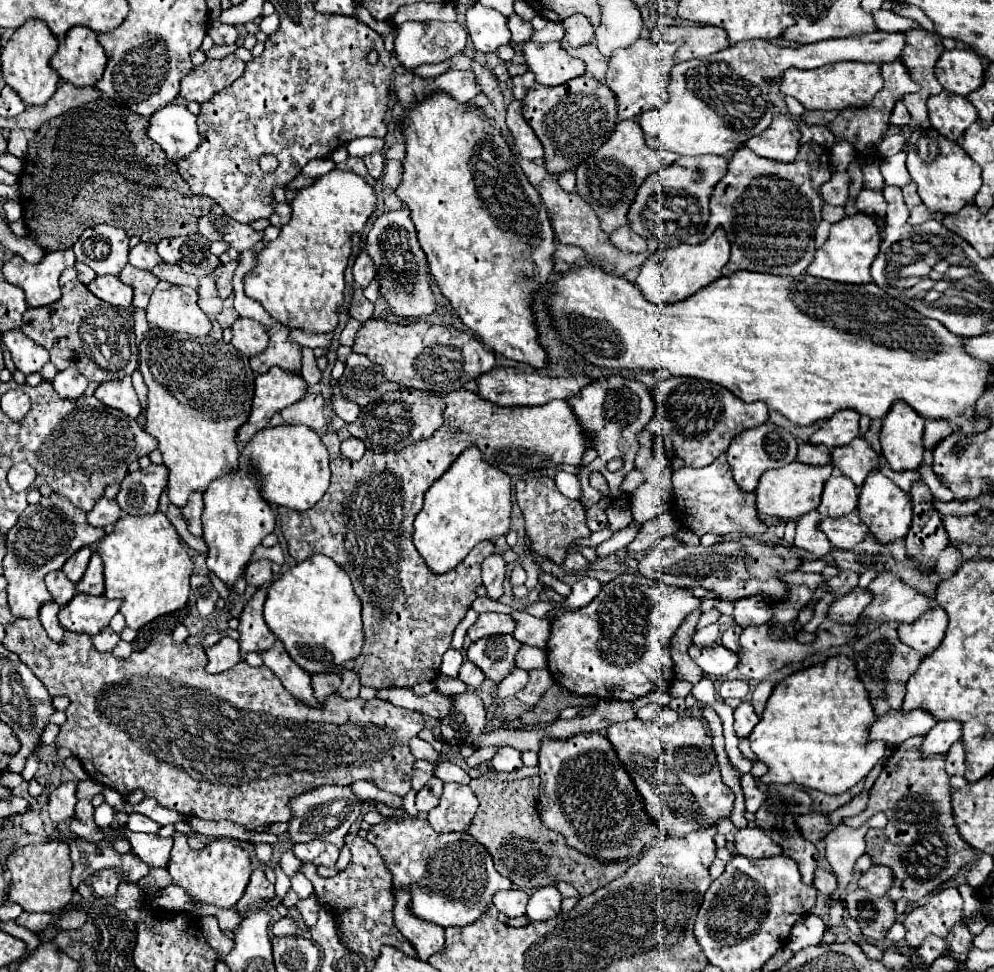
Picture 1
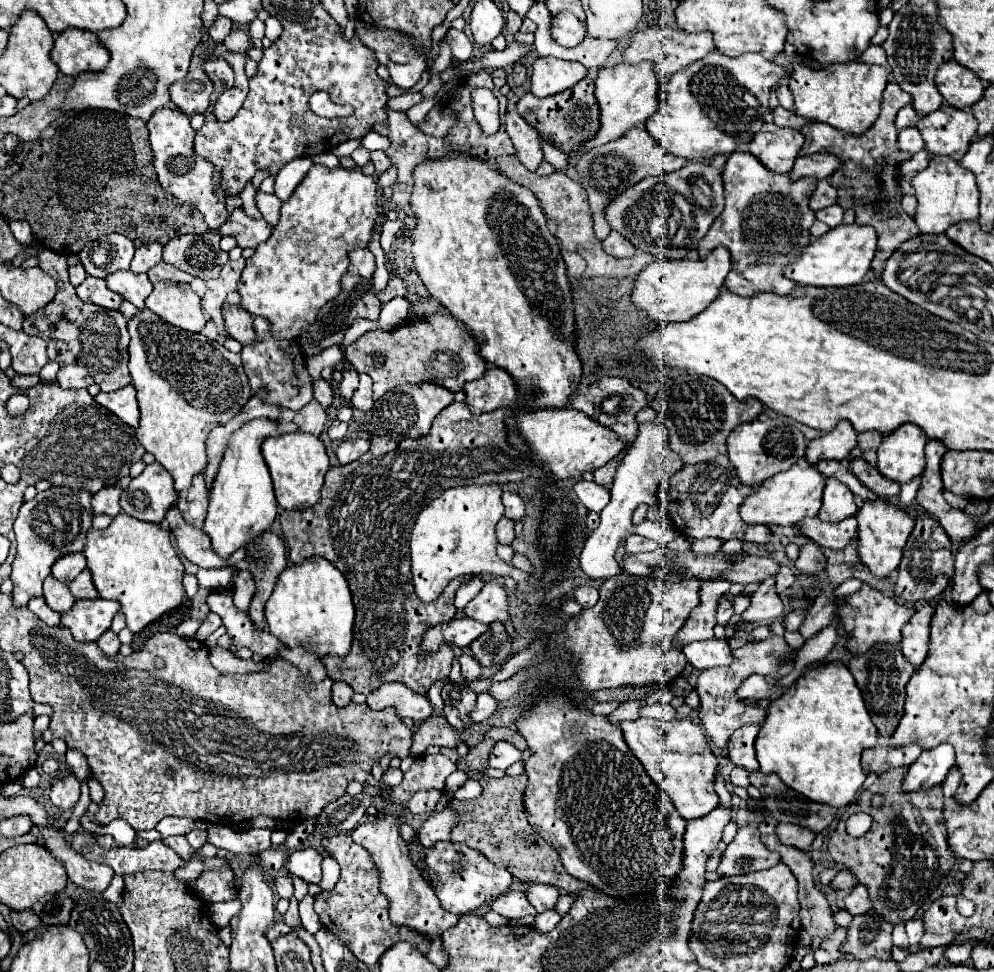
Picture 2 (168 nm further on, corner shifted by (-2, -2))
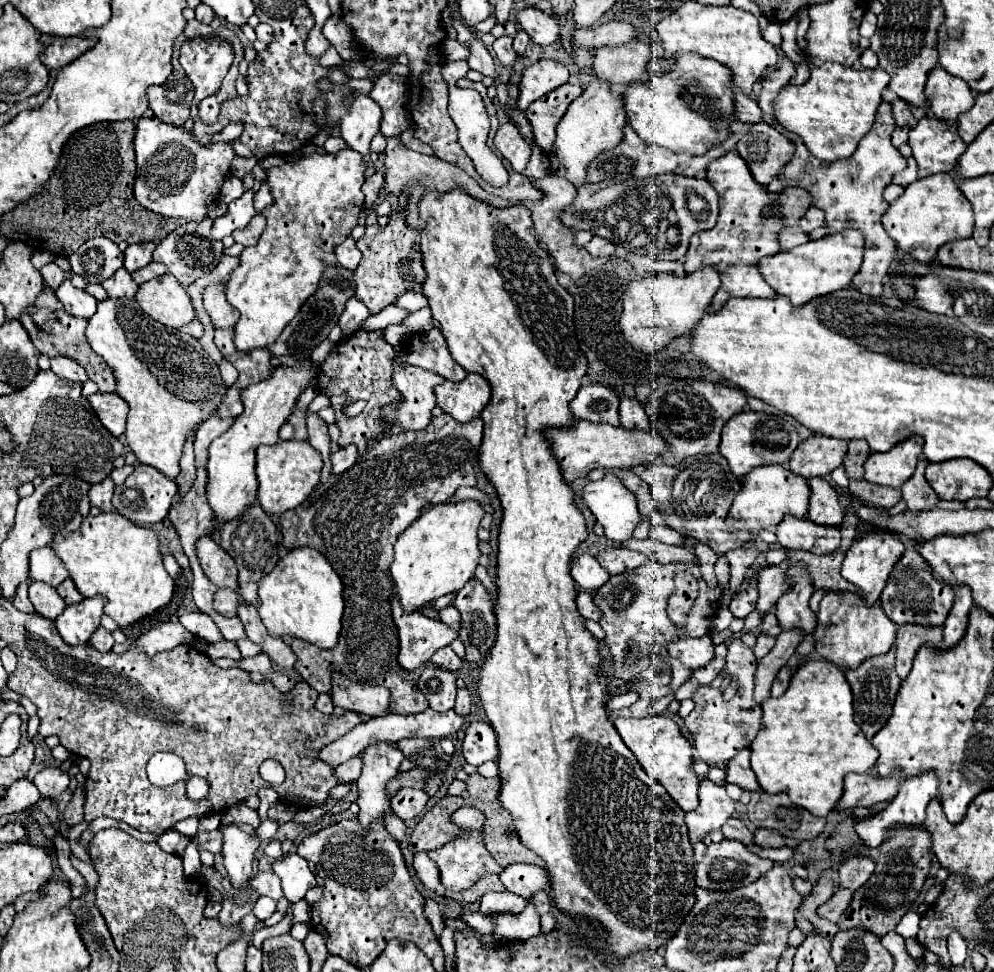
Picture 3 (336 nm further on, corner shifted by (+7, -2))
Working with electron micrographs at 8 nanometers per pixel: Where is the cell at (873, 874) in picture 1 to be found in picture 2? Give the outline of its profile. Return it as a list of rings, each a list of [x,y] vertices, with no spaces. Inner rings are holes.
[[[861,884],[855,886],[847,896],[845,896],[845,910],[851,916],[859,916],[863,912],[867,912],[871,908],[871,900],[867,896],[867,888],[863,888]]]

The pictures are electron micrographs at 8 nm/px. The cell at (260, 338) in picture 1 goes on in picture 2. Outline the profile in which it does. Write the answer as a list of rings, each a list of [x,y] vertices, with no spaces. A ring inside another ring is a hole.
[[[223,304],[221,310],[229,336],[241,344],[251,344],[251,340],[255,338],[255,330],[251,326],[253,324],[251,314],[247,314],[241,306],[229,306],[229,304]]]

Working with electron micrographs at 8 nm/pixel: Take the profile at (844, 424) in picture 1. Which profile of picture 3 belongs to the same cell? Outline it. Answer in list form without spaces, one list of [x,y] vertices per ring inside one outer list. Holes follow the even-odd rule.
[[[810,436],[800,442],[790,458],[790,470],[798,476],[826,476],[834,468],[838,468],[846,456],[848,442],[826,436]]]

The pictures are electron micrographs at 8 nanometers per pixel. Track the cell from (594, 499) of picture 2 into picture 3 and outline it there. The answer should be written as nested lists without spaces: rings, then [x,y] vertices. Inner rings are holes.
[[[612,474],[602,480],[588,482],[582,488],[582,500],[604,526],[604,534],[614,542],[628,540],[640,522],[634,494],[628,492]]]

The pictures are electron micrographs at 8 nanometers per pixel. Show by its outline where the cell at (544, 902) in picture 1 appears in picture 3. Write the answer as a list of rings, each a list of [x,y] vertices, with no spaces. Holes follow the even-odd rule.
[[[510,864],[508,868],[502,870],[500,880],[508,892],[518,894],[528,902],[530,902],[530,896],[534,896],[534,892],[540,892],[540,890],[546,892],[550,888],[548,872],[530,864]]]

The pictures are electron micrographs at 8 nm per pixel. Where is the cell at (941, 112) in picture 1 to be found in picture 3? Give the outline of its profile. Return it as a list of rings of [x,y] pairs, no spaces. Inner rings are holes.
[[[924,116],[910,130],[910,148],[918,164],[918,178],[926,178],[938,172],[950,172],[958,164],[958,158],[962,156],[962,152],[966,150],[966,142],[958,136],[956,122],[946,122],[946,120]]]

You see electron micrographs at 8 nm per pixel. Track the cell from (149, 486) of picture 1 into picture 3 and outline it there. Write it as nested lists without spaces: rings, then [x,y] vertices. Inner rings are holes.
[[[138,464],[134,468],[134,472],[126,478],[124,484],[116,486],[114,490],[114,498],[112,498],[112,504],[116,508],[116,512],[120,512],[122,516],[126,516],[128,520],[132,520],[134,524],[140,524],[140,526],[148,526],[148,524],[156,524],[156,522],[162,522],[170,510],[170,504],[172,504],[172,498],[176,496],[178,492],[178,486],[174,480],[166,478],[162,472],[158,472],[156,468],[152,466],[146,466],[146,464]]]

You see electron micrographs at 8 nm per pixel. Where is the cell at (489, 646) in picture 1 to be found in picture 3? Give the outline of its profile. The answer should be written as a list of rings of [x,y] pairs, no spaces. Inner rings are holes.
[[[470,580],[452,602],[462,612],[460,640],[466,646],[466,660],[482,664],[496,640],[496,614],[488,590]]]

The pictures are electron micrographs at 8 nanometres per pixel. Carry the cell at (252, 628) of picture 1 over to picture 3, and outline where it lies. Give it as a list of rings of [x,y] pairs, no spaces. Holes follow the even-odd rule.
[[[250,506],[238,520],[230,520],[222,526],[220,546],[236,560],[238,566],[238,592],[242,600],[250,606],[258,604],[258,580],[274,570],[278,562],[278,546],[276,546],[276,526],[268,518],[268,514],[260,506]]]

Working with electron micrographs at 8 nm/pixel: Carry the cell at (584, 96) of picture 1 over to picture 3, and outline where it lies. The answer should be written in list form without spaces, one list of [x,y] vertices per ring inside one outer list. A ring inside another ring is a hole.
[[[564,84],[556,88],[554,92],[542,96],[542,100],[536,100],[530,104],[530,108],[524,112],[524,116],[530,120],[534,140],[542,150],[550,150],[556,140],[556,126],[558,120],[566,114],[570,102],[582,94],[580,84]]]

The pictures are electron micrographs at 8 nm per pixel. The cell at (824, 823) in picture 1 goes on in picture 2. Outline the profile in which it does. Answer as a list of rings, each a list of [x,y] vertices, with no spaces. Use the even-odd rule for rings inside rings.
[[[777,824],[775,834],[779,840],[783,840],[783,844],[799,848],[799,850],[807,850],[811,842],[815,840],[815,834],[807,832],[805,828],[797,828],[793,824]]]

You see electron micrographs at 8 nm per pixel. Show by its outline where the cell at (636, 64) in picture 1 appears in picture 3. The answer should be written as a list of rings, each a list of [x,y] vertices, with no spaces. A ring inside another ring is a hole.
[[[594,78],[578,96],[564,118],[556,128],[556,142],[554,148],[548,152],[550,158],[550,172],[570,180],[576,188],[584,184],[586,166],[604,150],[614,148],[622,140],[622,128],[628,124],[628,116],[624,110],[622,94],[614,94],[612,86],[606,80]]]

